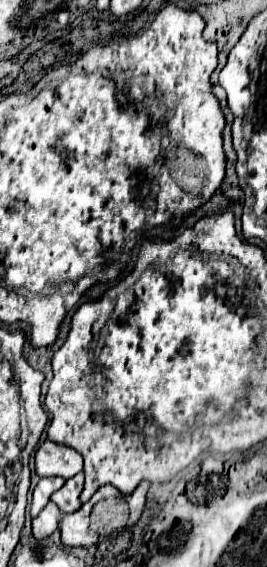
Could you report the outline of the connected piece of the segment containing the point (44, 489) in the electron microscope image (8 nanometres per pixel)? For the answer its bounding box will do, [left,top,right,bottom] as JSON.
[30,476,64,518]

